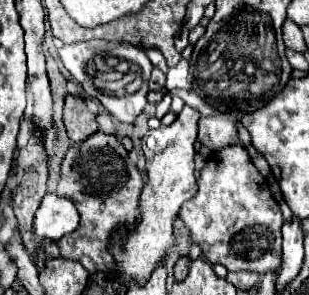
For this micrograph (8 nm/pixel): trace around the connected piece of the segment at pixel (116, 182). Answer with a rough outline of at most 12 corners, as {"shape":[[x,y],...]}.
{"shape":[[97,131],[63,157],[55,193],[81,221],[55,241],[89,273],[107,245],[135,221],[141,171]]}

